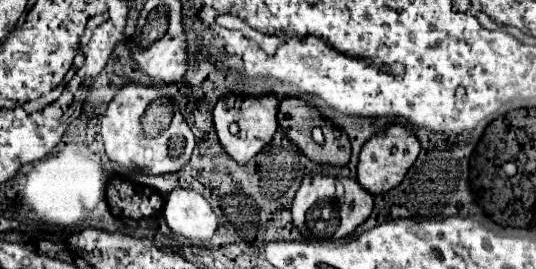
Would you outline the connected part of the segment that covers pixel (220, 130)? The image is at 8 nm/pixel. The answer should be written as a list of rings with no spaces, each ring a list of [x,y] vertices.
[[[226,95],[214,107],[214,127],[222,149],[234,159],[238,165],[246,165],[252,157],[256,157],[274,137],[278,123],[278,101],[276,97],[262,97],[262,99],[244,99],[240,95]]]

